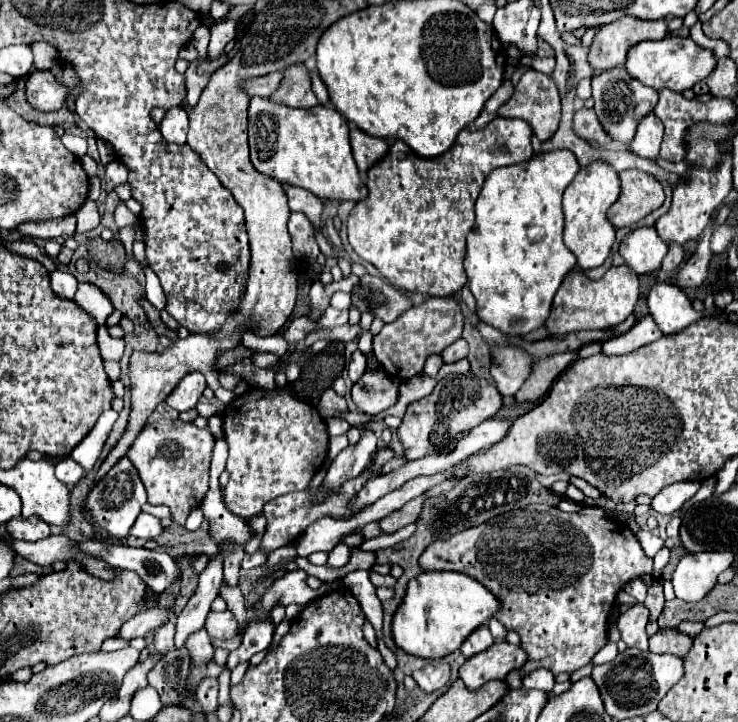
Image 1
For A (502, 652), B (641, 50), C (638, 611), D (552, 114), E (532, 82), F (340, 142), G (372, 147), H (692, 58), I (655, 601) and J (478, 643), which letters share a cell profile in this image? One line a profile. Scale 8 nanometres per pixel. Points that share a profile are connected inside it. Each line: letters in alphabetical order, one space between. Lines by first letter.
A
B H
C
D E
F
G
I
J

